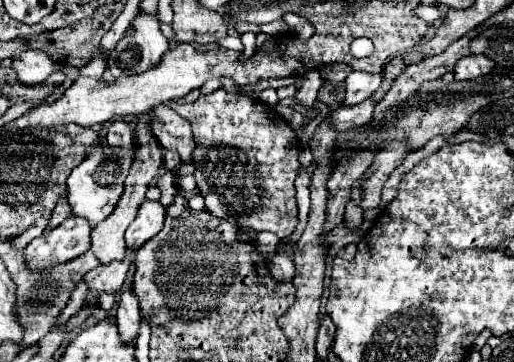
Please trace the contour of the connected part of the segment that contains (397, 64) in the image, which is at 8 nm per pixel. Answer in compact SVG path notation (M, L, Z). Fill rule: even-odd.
M400 57L392 59L392 61L384 67L384 81L382 81L380 89L376 89L376 93L374 93L370 99L372 99L374 103L380 103L382 97L384 97L384 95L388 93L388 89L392 87L394 79L396 79L398 75L402 75L402 71L404 71L404 63L402 63L402 59L400 59Z

